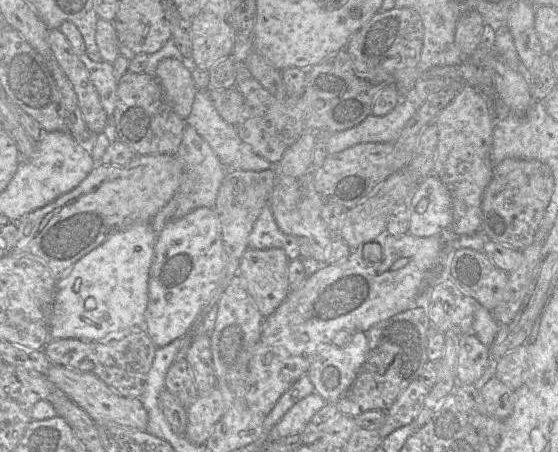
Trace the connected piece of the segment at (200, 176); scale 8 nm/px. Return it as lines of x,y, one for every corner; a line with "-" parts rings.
187,124
176,156
182,163
181,184
171,200
152,218
151,225
156,233
159,233
167,223
180,219
197,208
214,208
223,178
230,171
223,165
211,146

